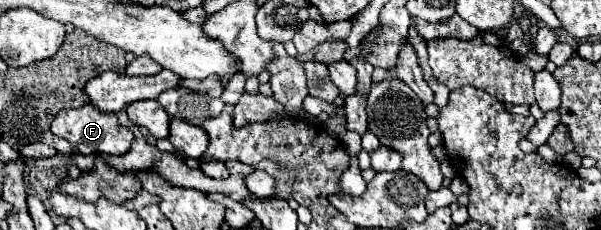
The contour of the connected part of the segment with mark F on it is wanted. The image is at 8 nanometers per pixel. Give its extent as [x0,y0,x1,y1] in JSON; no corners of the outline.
[50,105,134,155]

